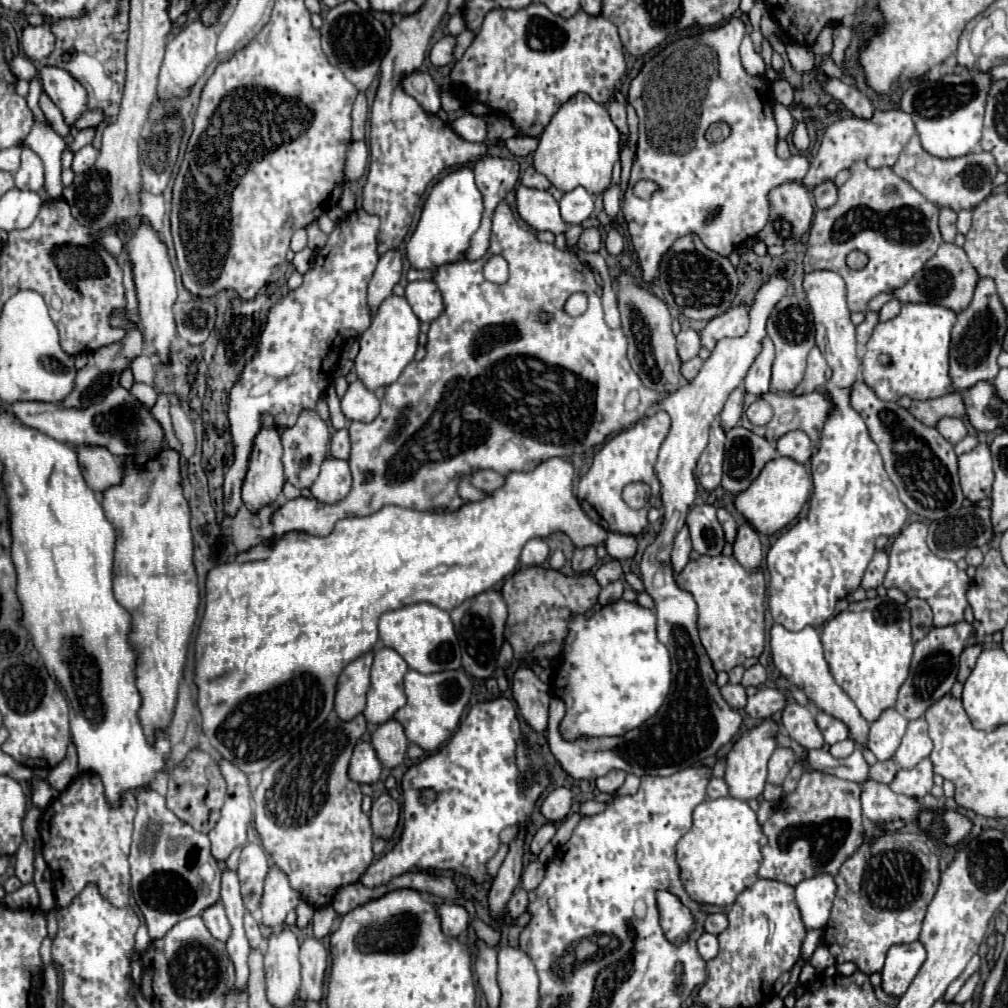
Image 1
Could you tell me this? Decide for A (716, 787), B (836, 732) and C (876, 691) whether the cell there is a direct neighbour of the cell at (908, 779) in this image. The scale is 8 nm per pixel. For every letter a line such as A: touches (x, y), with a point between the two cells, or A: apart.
A: apart
B: apart
C: apart

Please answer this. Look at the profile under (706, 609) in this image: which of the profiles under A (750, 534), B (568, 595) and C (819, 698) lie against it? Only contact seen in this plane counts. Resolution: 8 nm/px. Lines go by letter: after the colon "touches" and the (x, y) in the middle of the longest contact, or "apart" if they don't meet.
A: touches (743, 565)
B: apart
C: touches (767, 638)

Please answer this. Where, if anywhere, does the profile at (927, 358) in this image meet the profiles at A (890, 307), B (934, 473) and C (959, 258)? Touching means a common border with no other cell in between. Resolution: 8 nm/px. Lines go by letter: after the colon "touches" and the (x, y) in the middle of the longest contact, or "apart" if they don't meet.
A: touches (892, 317)
B: touches (875, 392)
C: touches (932, 303)

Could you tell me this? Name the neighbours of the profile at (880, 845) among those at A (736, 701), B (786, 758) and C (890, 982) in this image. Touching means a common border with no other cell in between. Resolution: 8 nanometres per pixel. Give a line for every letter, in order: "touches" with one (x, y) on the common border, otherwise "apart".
A: apart
B: apart
C: touches (894, 945)

